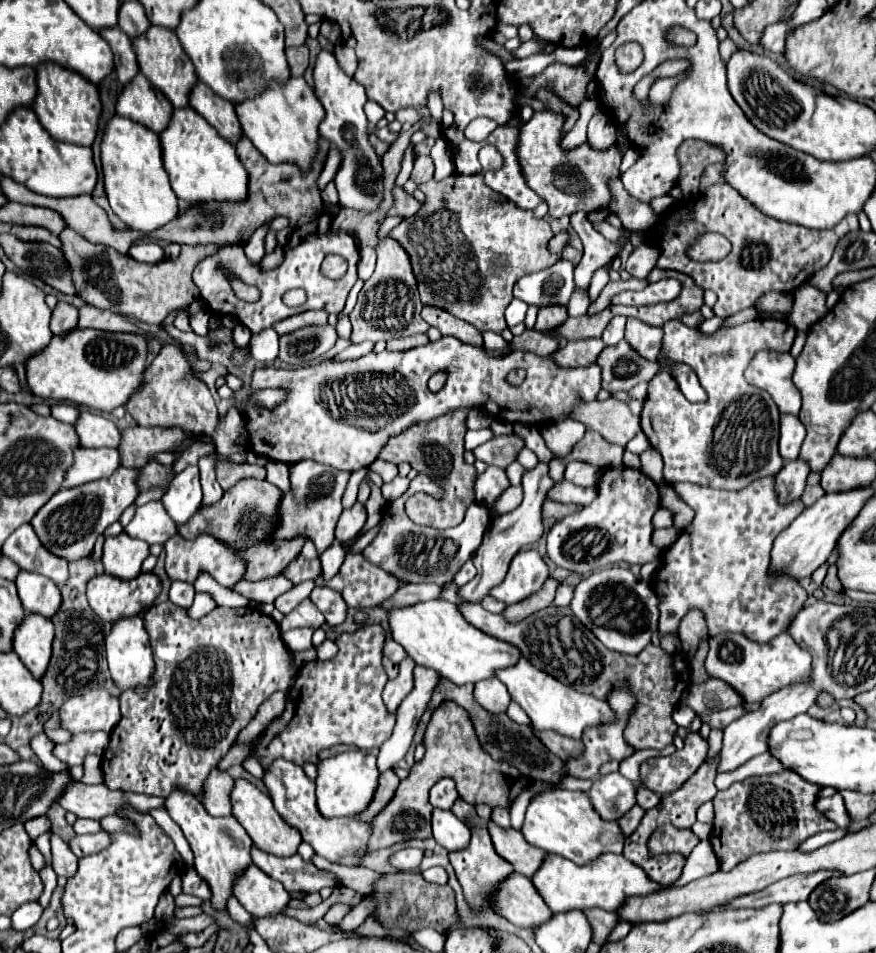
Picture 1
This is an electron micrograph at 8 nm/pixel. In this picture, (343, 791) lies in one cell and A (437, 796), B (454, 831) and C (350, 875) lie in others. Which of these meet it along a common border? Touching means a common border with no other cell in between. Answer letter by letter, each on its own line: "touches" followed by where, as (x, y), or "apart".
A: apart
B: apart
C: apart

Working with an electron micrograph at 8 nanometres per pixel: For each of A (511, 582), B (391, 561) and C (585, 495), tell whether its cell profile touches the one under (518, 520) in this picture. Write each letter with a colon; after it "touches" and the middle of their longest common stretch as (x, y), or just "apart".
A: touches (508, 567)
B: touches (482, 538)
C: touches (549, 490)

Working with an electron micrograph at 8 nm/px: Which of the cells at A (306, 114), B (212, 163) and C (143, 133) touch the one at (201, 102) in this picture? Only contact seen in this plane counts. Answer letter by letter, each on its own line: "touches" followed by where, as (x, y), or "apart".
A: touches (239, 120)
B: touches (211, 125)
C: apart

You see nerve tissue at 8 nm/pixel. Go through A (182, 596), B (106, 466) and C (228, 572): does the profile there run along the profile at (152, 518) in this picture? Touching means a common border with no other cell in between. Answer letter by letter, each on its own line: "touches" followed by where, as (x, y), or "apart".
A: apart
B: apart
C: touches (169, 538)

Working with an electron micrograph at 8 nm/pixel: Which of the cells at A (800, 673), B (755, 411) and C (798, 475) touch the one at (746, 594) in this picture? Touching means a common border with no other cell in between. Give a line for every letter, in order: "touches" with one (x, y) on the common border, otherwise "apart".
A: touches (748, 637)
B: touches (723, 489)
C: touches (777, 493)

